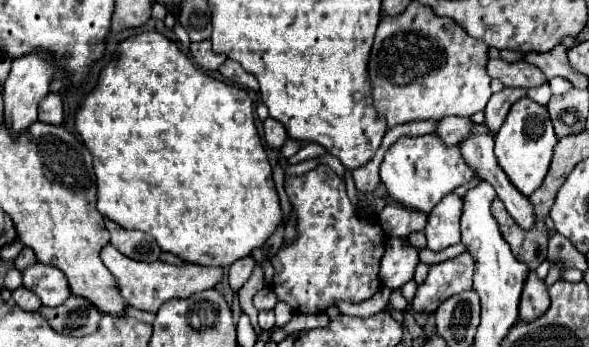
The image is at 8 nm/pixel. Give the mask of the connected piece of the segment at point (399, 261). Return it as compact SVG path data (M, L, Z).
M390 237L386 241L386 251L382 255L380 277L382 283L390 289L402 287L408 279L412 279L418 263L418 251L410 245L404 245L400 239Z

